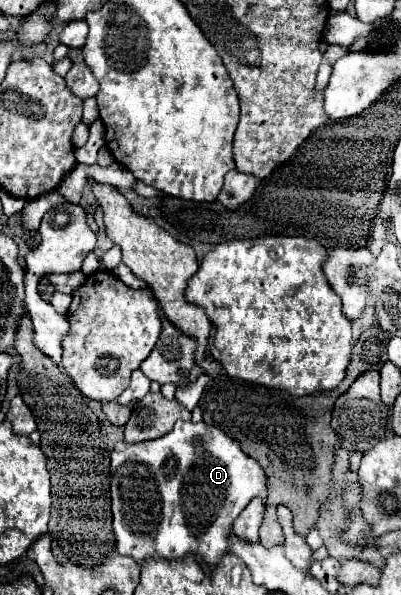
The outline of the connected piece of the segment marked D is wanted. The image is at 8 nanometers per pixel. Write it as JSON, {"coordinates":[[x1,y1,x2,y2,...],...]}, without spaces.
{"coordinates":[[178,420,168,434,156,440,138,444,118,442,110,456,110,474,112,528,116,538,116,552,134,558,138,566,150,558,180,560,192,554,202,564,202,570,210,574,222,562,222,556,230,552,228,536,234,520,248,506,250,500,260,498,262,502,266,502,268,496,268,482,264,470,238,448,236,440,230,440,222,430,204,422,194,424]]}

